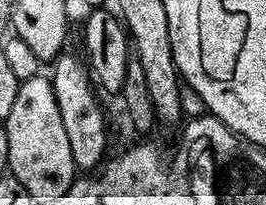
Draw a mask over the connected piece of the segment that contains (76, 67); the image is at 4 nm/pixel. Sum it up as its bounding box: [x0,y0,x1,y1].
[49,53,108,172]

